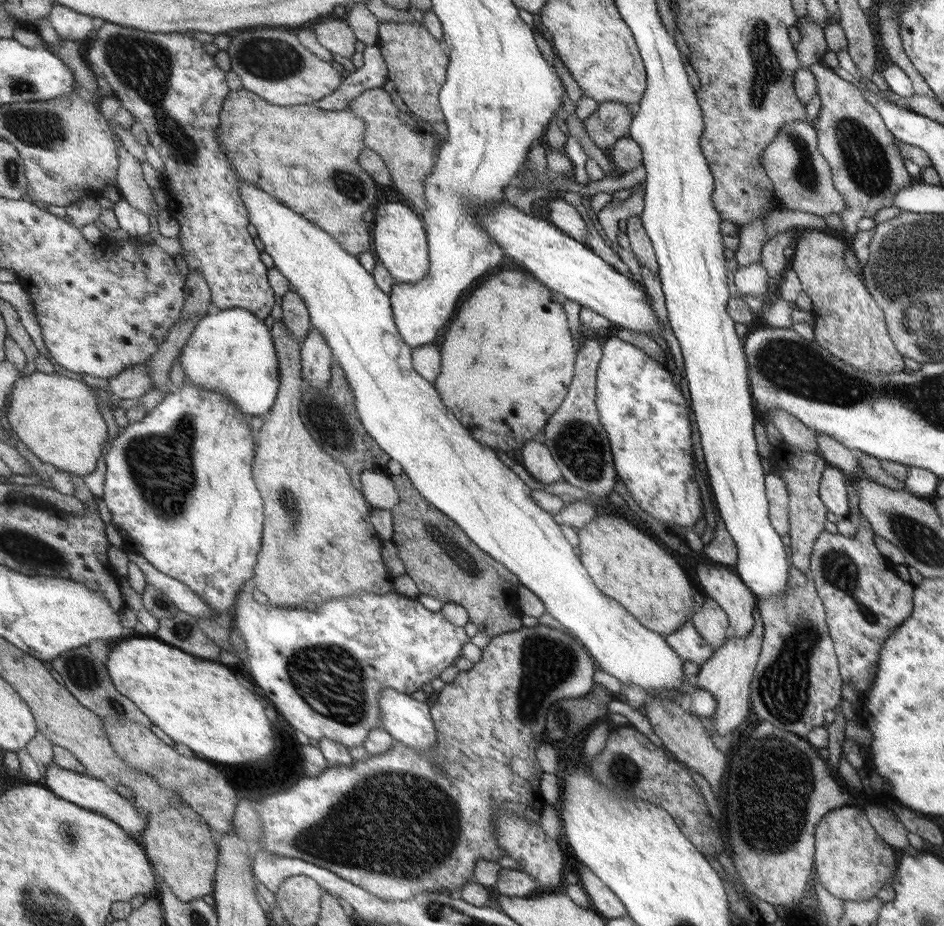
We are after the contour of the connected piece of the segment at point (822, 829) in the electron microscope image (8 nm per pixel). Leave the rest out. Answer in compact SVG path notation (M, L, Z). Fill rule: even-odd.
M844 805L833 809L817 824L815 834L815 875L832 896L844 902L865 902L886 884L893 882L901 852L880 839L864 808Z

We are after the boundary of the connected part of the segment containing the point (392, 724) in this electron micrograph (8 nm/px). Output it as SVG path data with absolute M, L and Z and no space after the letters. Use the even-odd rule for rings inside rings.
M394 688L380 690L381 722L394 740L416 752L430 754L437 740L437 727L426 703Z

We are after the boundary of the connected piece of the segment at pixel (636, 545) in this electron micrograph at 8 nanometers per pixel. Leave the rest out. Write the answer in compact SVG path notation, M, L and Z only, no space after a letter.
M618 514L598 515L584 527L579 528L578 534L578 556L588 569L589 575L596 581L597 587L633 613L647 629L661 633L664 637L674 633L688 622L688 611L694 604L692 582L688 574L676 564L676 560L668 556L652 538L648 538L644 532L640 532L630 522L618 518Z

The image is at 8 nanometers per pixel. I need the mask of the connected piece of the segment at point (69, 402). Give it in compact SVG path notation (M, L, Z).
M36 372L28 377L22 377L15 384L15 390L12 396L12 405L9 407L7 418L10 421L12 429L18 437L27 444L43 462L48 462L60 468L80 476L88 476L96 472L98 462L104 454L104 446L108 441L108 424L106 418L102 416L98 408L98 398L92 392L88 383L62 376L62 374L44 374Z

